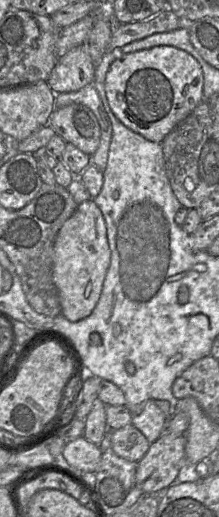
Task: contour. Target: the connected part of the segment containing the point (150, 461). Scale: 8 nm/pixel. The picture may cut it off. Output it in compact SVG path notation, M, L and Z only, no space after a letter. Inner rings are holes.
M163 433L137 462L136 482L143 495L161 492L178 478L185 459L185 434Z

